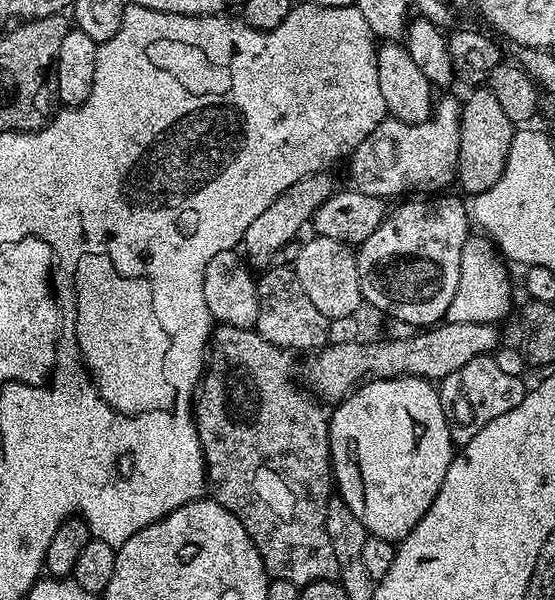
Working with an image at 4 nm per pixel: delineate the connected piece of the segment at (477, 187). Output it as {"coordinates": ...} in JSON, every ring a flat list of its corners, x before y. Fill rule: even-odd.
{"coordinates":[[487,88,474,89,470,94,473,95,461,102,456,185,462,186,466,195,472,196,487,192,499,184,499,176,503,176,503,168,507,168,507,152,511,152,515,123,509,119,507,112,503,112,499,100,495,100]]}

